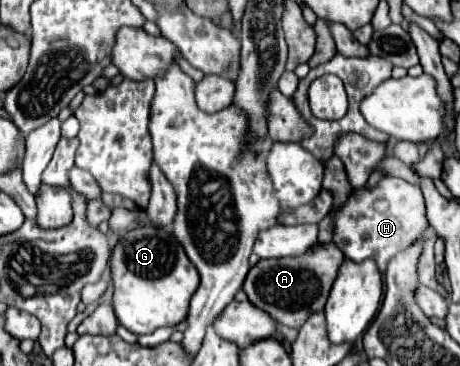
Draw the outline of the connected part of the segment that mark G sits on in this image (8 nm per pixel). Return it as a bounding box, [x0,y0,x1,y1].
[109,225,199,335]

